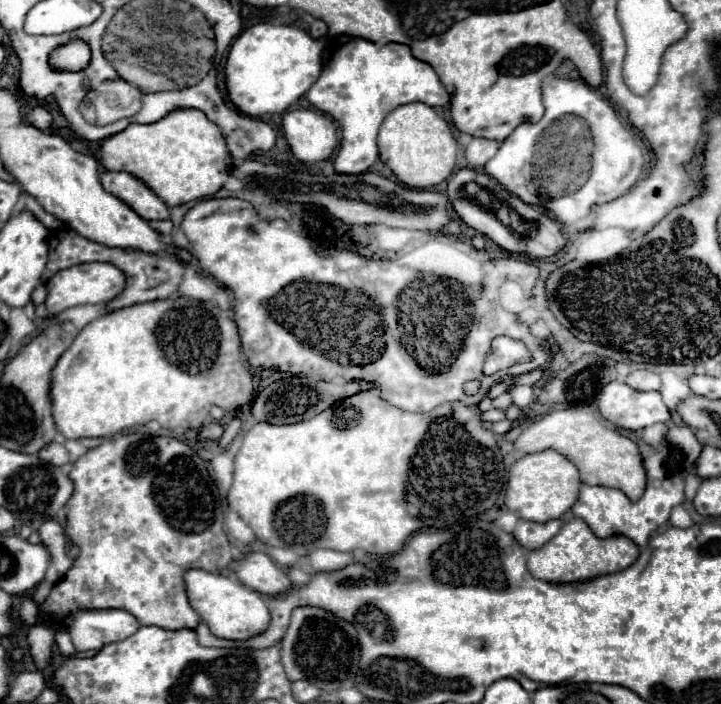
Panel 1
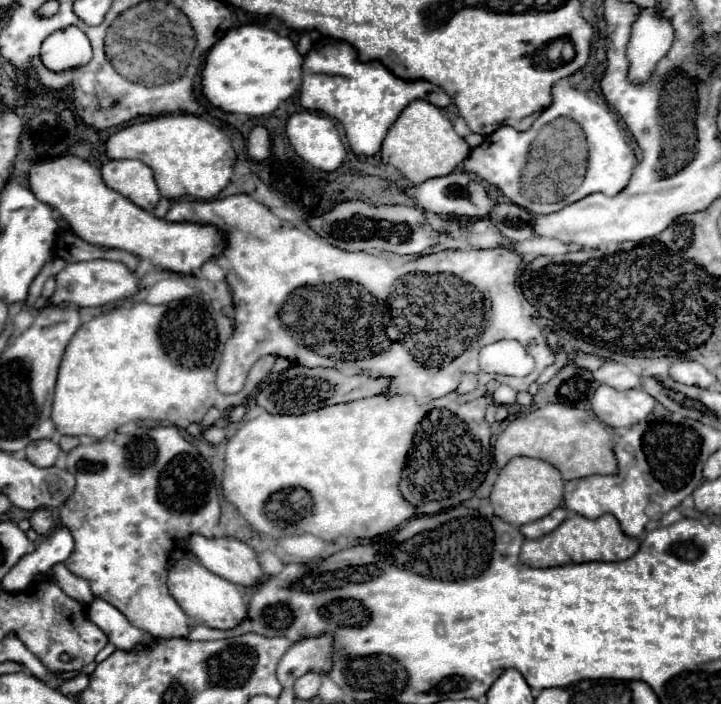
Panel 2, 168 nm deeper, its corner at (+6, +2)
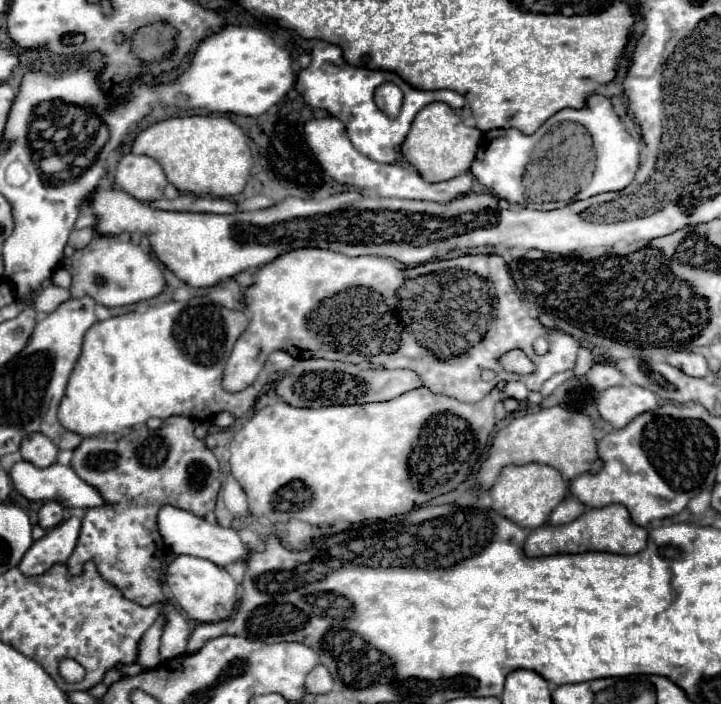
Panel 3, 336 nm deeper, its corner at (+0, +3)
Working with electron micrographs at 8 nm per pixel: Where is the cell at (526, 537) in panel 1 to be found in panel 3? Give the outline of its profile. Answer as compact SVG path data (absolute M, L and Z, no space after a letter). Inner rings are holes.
M567 497L549 517L551 525L563 525L563 523L571 523L573 519L577 519L581 513L585 511L585 505L575 497Z

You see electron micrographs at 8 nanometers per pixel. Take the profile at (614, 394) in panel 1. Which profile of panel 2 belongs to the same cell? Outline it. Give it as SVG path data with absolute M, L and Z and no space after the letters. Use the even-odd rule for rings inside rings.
M599 386L591 398L591 408L601 422L611 428L629 428L645 420L653 408L655 398L647 396L645 390L615 390L611 386Z

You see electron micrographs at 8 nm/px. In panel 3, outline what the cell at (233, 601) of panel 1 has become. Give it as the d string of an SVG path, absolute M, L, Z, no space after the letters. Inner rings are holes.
M177 555L165 571L165 583L171 589L175 603L189 615L189 619L201 621L201 623L211 623L211 621L221 621L227 619L237 601L237 583L231 579L231 575L223 569L217 567L215 563L191 555Z

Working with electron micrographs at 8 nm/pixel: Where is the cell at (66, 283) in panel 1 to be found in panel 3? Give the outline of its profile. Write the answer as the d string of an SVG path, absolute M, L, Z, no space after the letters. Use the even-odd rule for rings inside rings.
M97 235L87 247L77 249L69 259L65 259L65 269L71 273L71 297L93 297L99 305L119 307L131 305L137 301L145 301L157 297L165 289L163 271L141 245L123 241L113 235Z

